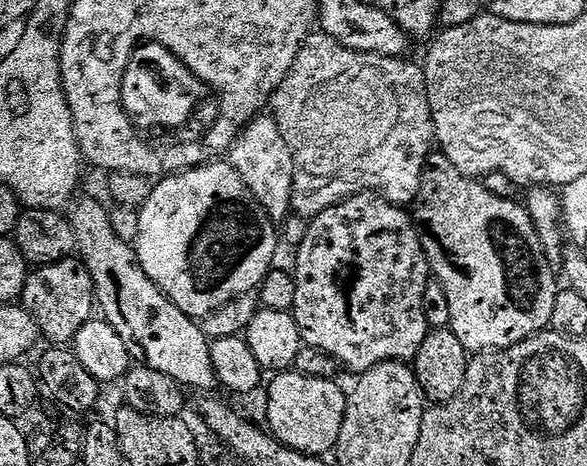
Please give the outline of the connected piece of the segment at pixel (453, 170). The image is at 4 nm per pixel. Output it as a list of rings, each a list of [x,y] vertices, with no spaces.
[[[434,150],[422,172],[422,185],[412,216],[420,229],[431,273],[446,291],[446,304],[450,307],[448,328],[471,353],[485,348],[511,348],[553,325],[560,280],[545,258],[532,218],[517,199],[490,193],[485,183],[465,176],[441,151]]]

